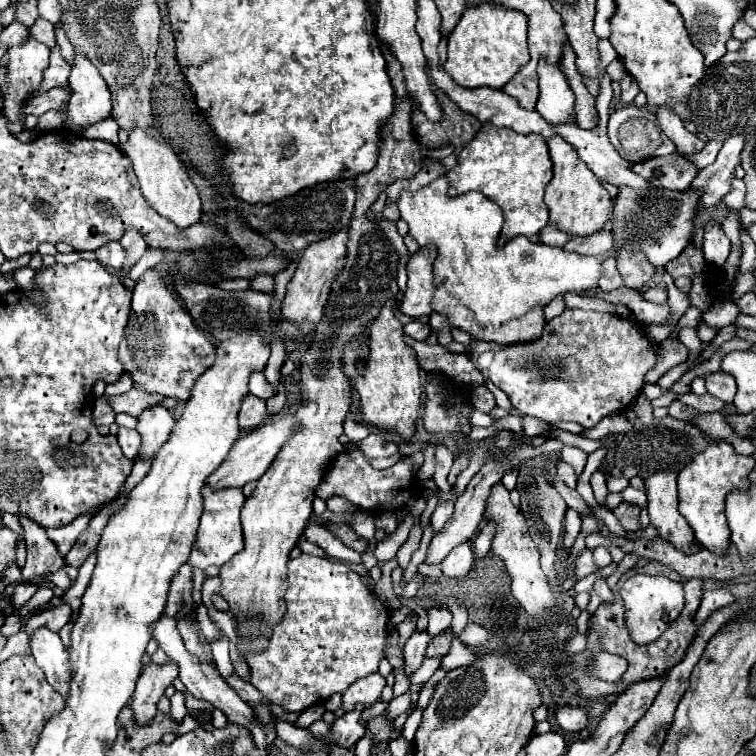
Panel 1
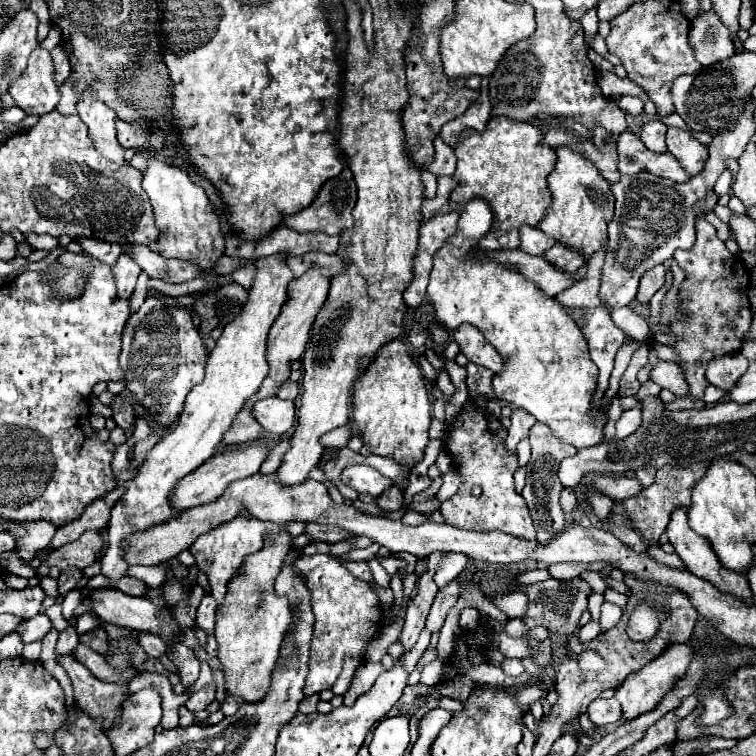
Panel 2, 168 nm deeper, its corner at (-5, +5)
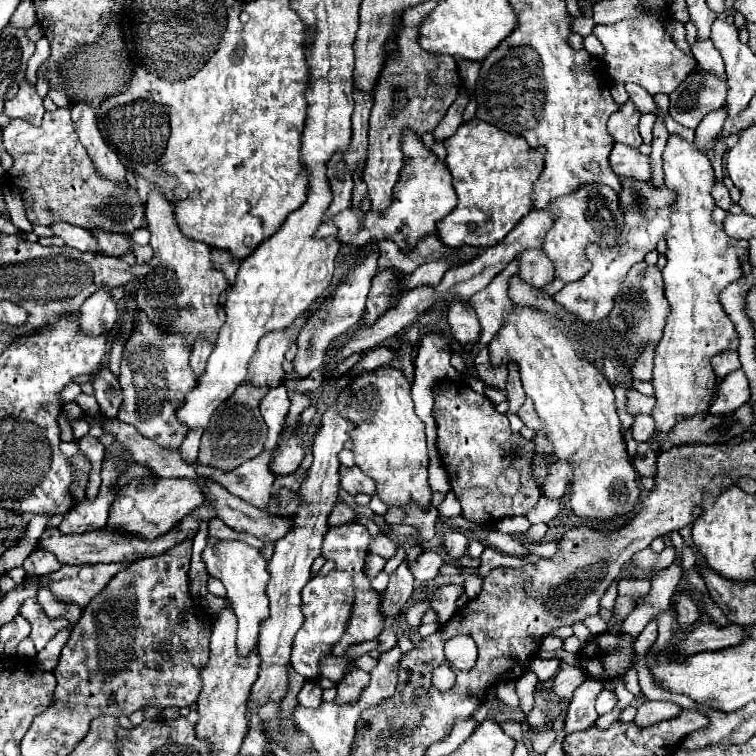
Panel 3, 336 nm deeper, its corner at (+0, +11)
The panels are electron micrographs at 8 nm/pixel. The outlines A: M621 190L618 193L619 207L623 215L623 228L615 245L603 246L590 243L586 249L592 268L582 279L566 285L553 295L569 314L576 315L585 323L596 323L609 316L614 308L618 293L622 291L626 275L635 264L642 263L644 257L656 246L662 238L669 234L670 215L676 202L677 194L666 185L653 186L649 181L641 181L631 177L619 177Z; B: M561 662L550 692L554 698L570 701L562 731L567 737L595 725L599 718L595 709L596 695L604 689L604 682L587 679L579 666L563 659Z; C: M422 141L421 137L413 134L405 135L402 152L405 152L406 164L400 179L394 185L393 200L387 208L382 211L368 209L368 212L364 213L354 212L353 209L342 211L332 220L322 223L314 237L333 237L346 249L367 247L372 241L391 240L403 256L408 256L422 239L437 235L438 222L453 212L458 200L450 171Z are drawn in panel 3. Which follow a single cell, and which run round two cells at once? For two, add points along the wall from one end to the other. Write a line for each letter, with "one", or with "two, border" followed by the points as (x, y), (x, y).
A: one
B: two, border (587, 679), (572, 693), (570, 701)
C: one

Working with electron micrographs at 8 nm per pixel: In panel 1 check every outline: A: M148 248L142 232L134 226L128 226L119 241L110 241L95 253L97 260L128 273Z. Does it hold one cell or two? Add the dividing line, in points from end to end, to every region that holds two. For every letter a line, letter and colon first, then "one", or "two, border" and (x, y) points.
A: two, border (119, 240), (126, 250), (123, 269)

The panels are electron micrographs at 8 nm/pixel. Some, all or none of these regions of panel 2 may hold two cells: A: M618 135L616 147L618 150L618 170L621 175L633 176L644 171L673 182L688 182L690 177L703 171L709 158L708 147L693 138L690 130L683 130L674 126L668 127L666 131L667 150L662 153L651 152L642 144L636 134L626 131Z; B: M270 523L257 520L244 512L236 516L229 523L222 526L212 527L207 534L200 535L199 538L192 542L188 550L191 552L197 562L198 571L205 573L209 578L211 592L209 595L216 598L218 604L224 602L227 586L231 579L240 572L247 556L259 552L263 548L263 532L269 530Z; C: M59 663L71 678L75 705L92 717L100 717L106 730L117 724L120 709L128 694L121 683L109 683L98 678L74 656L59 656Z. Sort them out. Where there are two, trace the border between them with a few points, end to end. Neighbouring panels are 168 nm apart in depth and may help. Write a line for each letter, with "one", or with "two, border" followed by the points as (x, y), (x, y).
A: two, border (666, 151), (674, 157), (690, 176)
B: one
C: one

